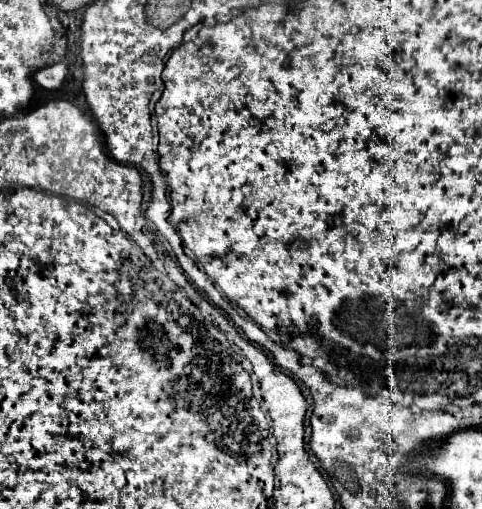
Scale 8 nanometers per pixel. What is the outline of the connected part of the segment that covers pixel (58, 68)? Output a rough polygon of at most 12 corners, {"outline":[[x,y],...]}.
{"outline":[[65,63],[35,73],[35,81],[49,91],[59,91],[67,79]]}

